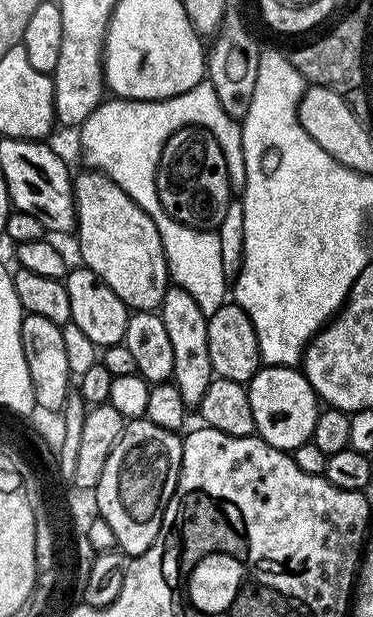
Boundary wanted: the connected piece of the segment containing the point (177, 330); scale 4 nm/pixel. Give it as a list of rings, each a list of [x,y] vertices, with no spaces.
[[[178,287],[168,288],[167,294],[163,297],[161,316],[165,323],[165,332],[169,334],[169,343],[173,343],[173,383],[181,391],[181,399],[187,407],[198,407],[213,379],[211,364],[209,363],[208,317],[203,314],[201,307],[197,307],[193,297]]]

